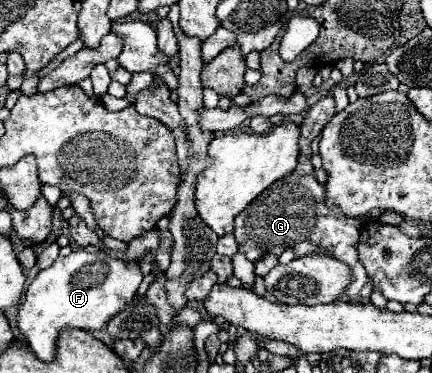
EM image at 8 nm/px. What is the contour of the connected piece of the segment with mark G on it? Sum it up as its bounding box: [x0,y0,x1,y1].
[234,93,368,303]

